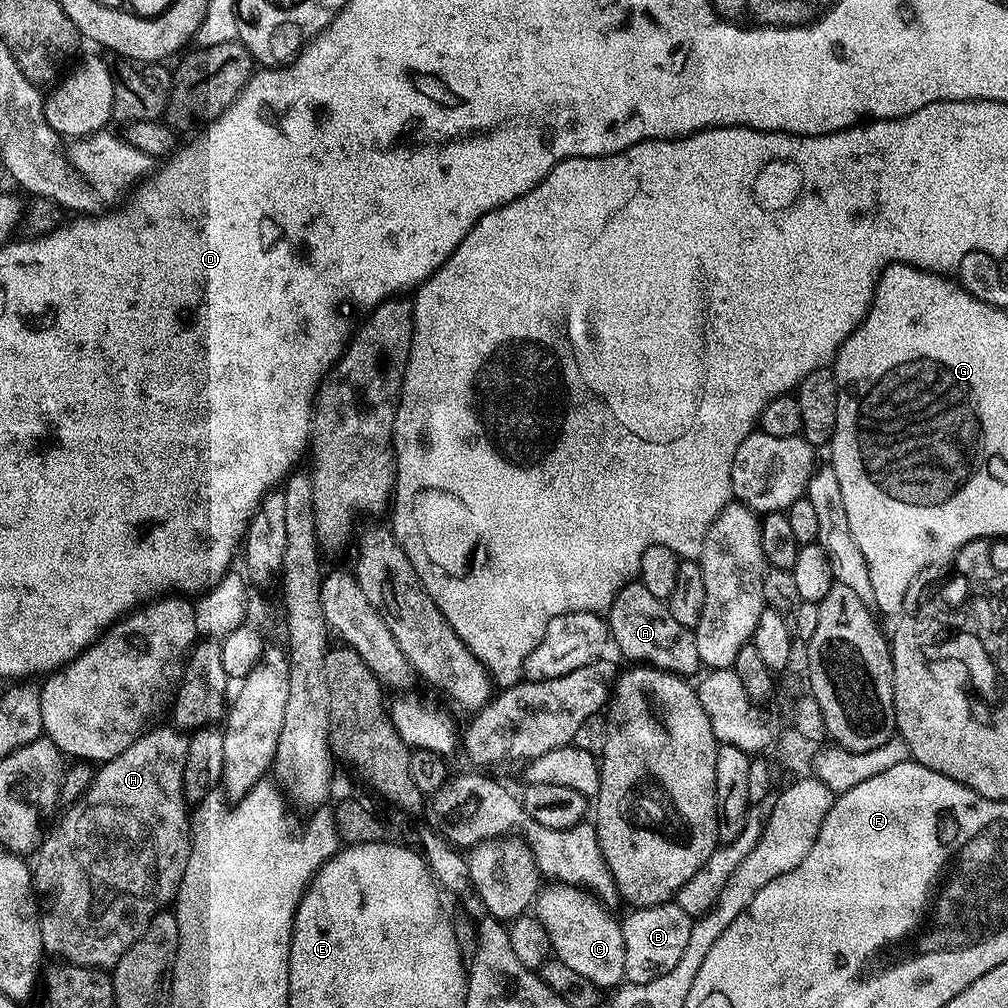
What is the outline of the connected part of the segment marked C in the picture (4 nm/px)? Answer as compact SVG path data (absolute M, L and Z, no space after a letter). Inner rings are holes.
M566 890L570 892L541 891L534 901L534 915L546 926L546 934L550 934L550 942L555 959L561 960L570 970L590 978L598 988L612 990L624 980L626 966L626 946L620 929L621 921L615 920L602 905L597 897L588 890Z

